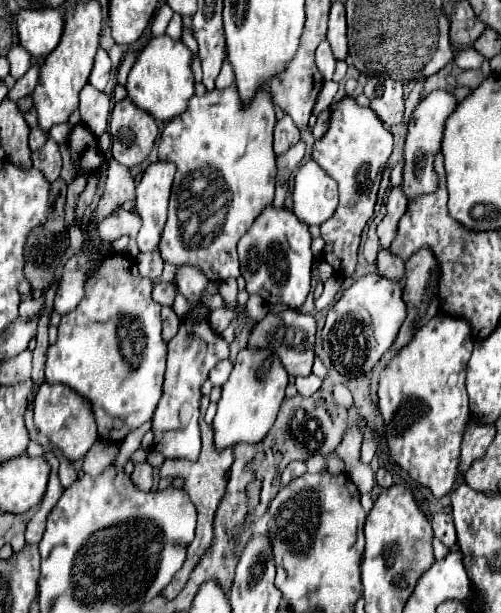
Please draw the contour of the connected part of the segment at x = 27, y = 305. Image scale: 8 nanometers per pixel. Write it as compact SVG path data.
M49 287L44 289L42 297L38 300L29 298L31 296L21 296L22 298L19 304L19 315L21 317L27 316L29 318L36 315L44 302L44 297L48 289Z

